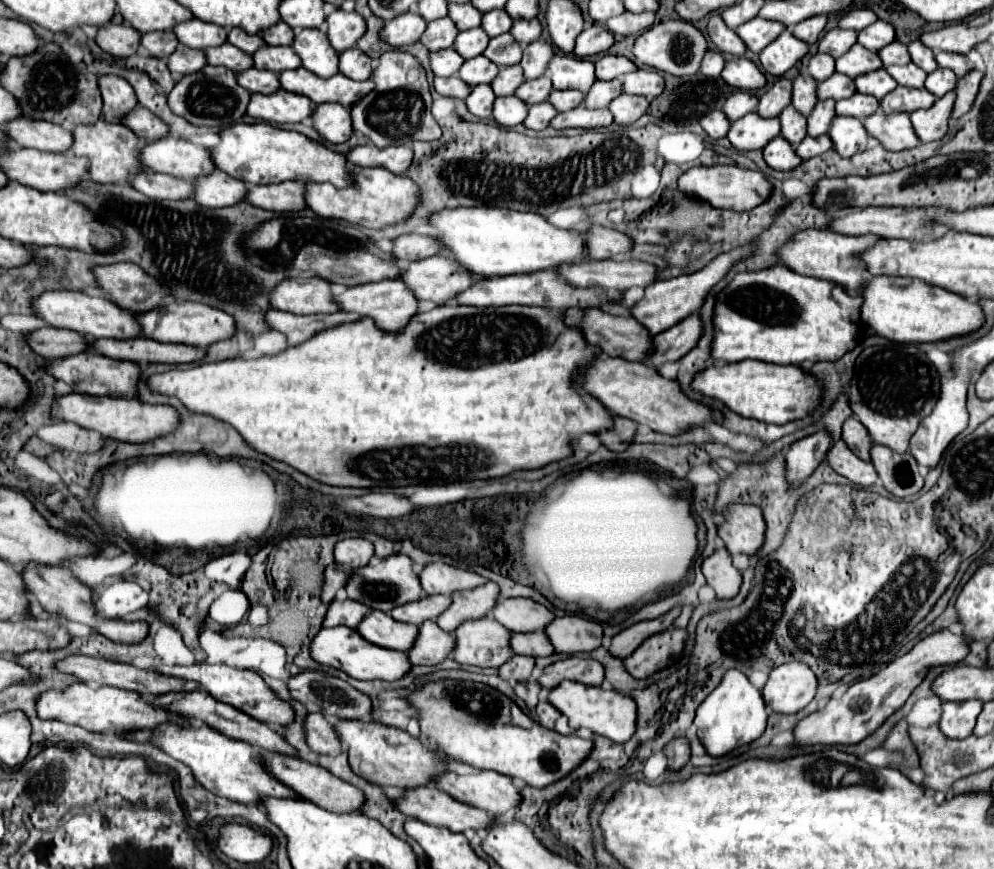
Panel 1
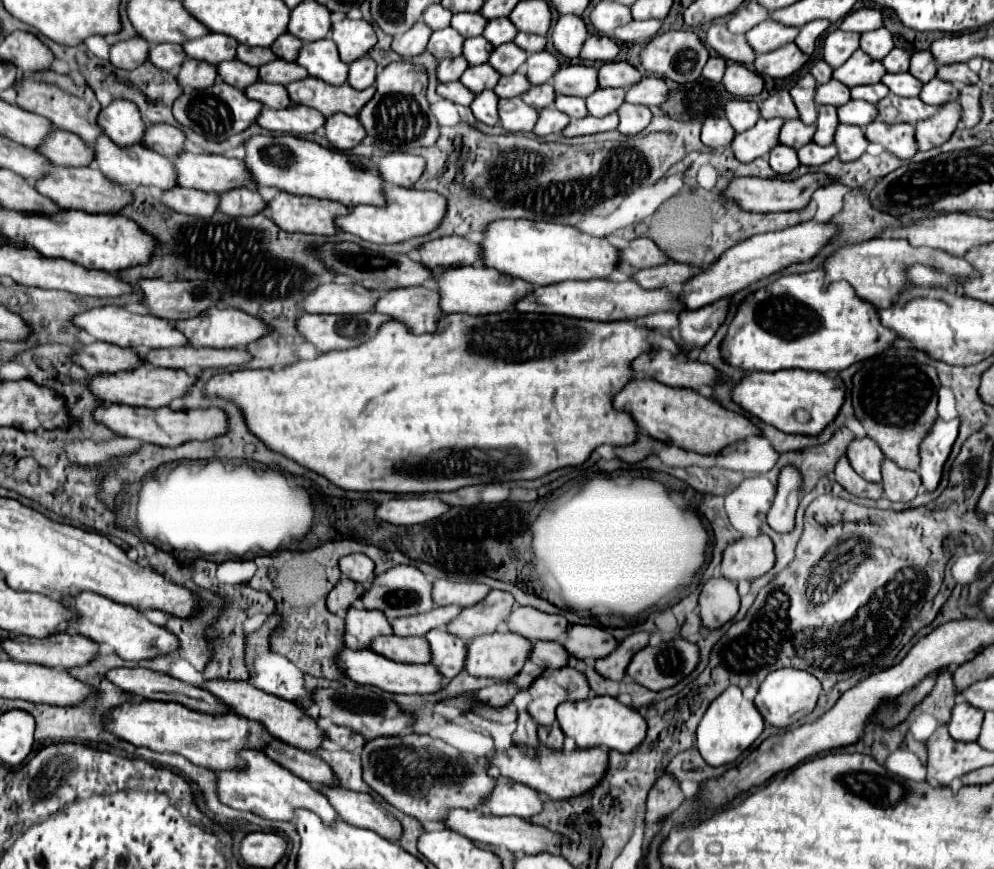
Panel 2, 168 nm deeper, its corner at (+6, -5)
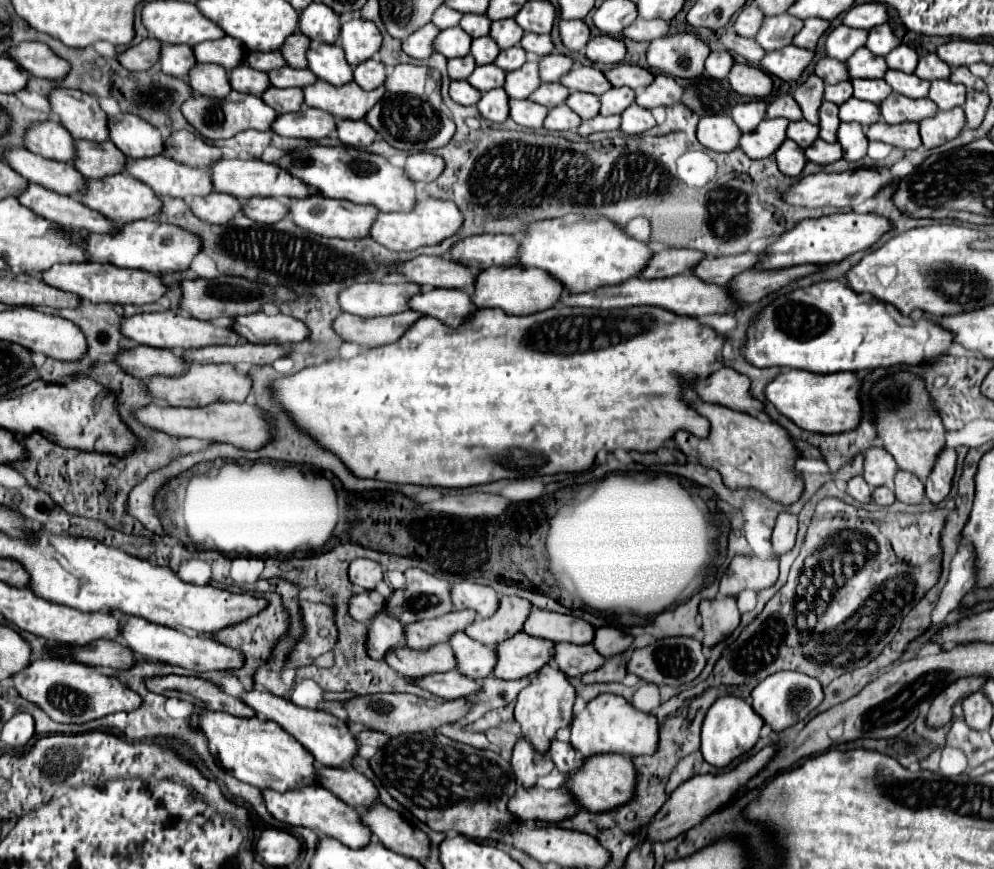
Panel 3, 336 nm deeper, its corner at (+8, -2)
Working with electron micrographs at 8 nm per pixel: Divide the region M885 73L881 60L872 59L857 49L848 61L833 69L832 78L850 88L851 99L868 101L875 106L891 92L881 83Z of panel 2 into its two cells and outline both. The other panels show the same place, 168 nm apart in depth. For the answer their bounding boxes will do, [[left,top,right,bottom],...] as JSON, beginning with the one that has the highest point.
[[832,49,886,87],[850,82,891,106]]

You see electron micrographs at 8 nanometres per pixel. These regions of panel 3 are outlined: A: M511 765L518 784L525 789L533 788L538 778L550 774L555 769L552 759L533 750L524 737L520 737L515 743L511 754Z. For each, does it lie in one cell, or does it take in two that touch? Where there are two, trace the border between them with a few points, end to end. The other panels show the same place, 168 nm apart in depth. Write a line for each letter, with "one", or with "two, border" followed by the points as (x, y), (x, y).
A: one

